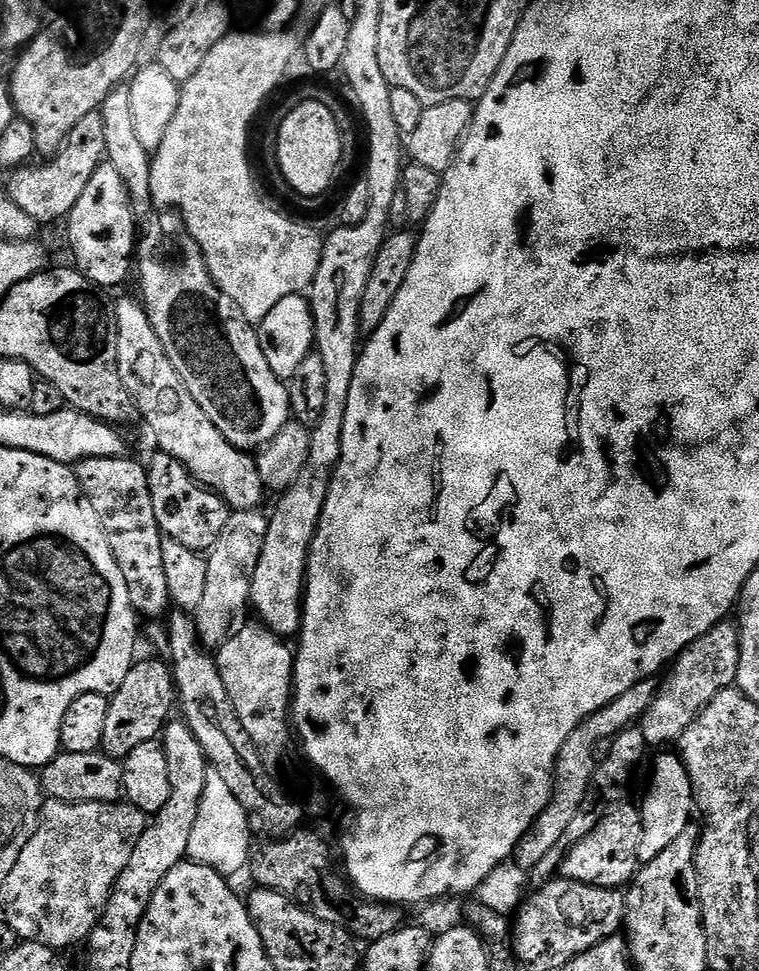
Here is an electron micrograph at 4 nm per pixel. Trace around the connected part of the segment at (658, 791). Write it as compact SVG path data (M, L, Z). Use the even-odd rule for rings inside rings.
M664 750L652 760L652 781L648 784L648 793L644 796L644 805L638 808L638 819L642 829L640 845L641 865L649 864L678 834L682 834L693 823L694 797L692 783L688 777L686 766L680 761L679 755L672 750Z

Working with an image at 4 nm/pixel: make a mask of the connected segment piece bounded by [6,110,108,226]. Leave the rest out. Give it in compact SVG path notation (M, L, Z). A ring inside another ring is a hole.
M97 110L86 114L86 118L78 122L78 126L65 140L63 148L55 156L40 162L44 164L37 168L25 166L11 169L7 173L7 194L11 200L18 202L22 210L26 210L26 214L37 220L39 225L52 224L55 220L63 221L74 210L78 198L82 198L90 178L94 178L94 170L105 163L107 154L106 122L103 111Z

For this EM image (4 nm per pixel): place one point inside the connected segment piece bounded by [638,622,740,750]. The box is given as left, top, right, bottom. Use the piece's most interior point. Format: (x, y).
(709, 665)

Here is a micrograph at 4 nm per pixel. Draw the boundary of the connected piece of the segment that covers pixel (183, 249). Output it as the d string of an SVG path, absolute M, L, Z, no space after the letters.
M160 210L148 222L142 228L138 276L140 272L140 284L144 287L142 303L154 326L154 334L158 334L182 382L190 394L194 394L194 402L206 410L206 418L210 418L210 422L222 430L222 434L235 448L259 450L269 444L293 419L288 385L274 374L274 370L270 370L270 362L266 362L266 354L262 354L257 329L240 315L238 306L234 306L234 302L230 302L230 298L226 298L226 294L222 294L214 282L202 250L186 231L186 222L179 212Z

